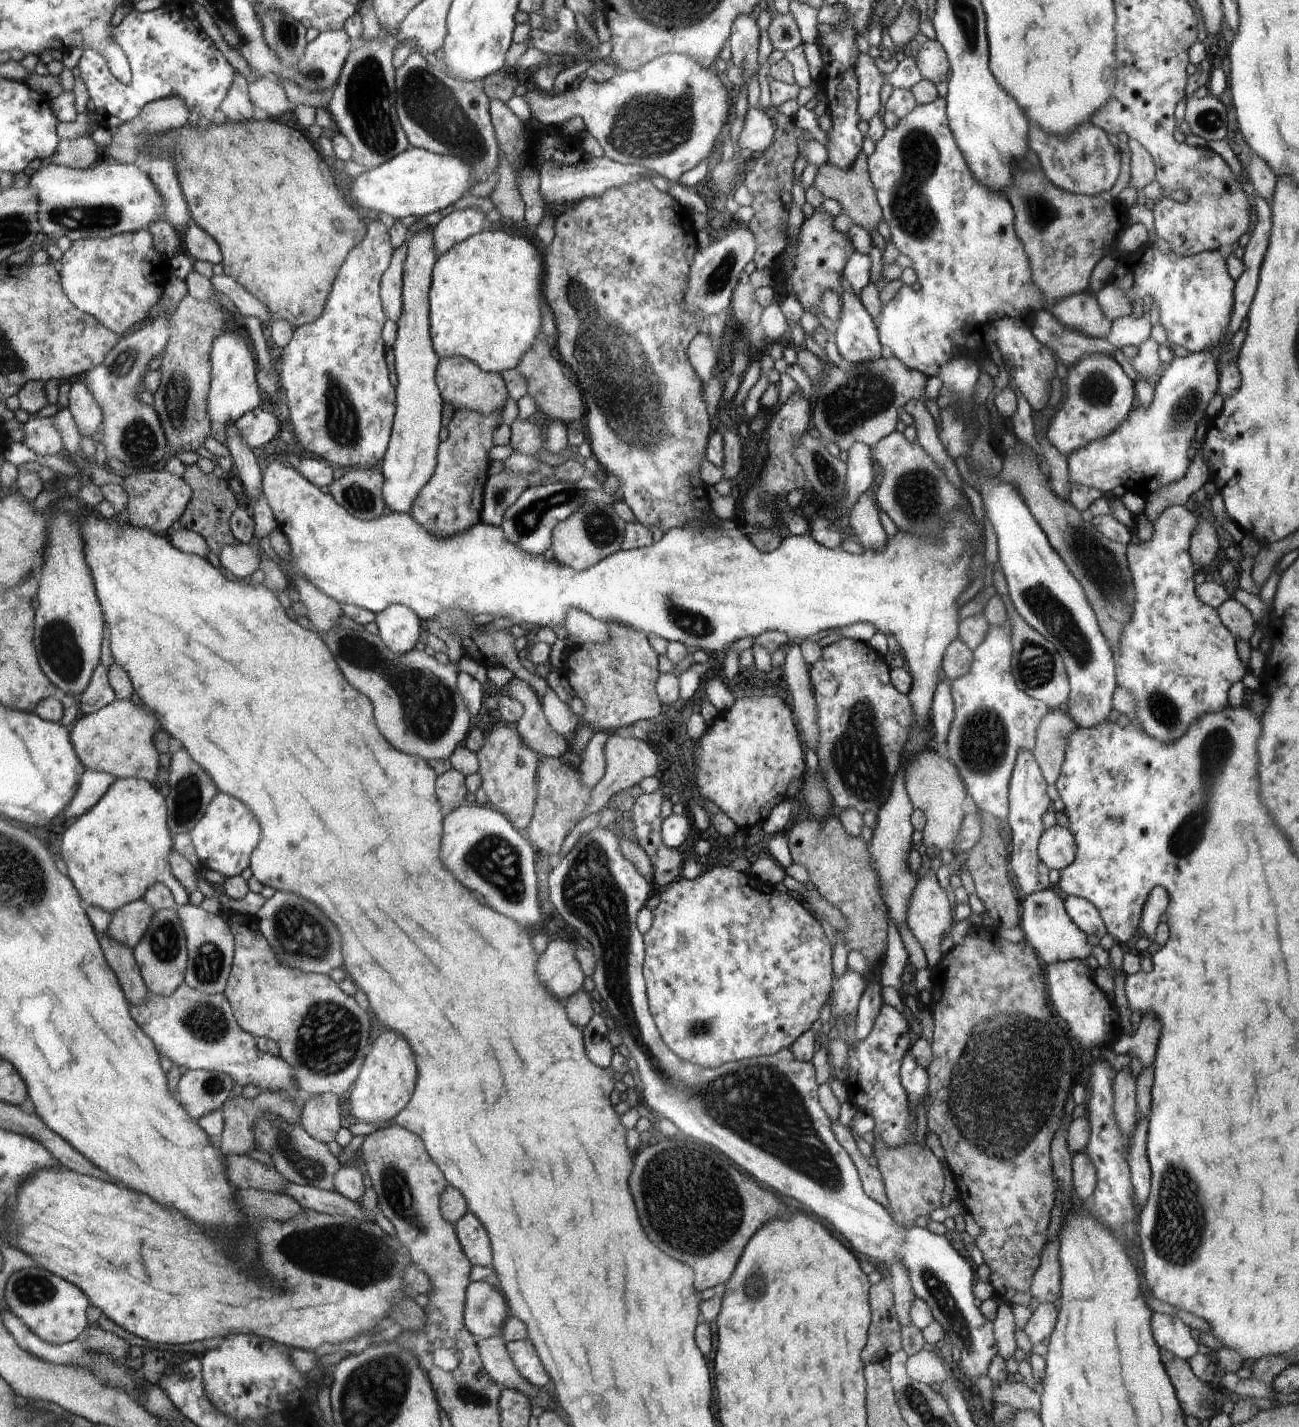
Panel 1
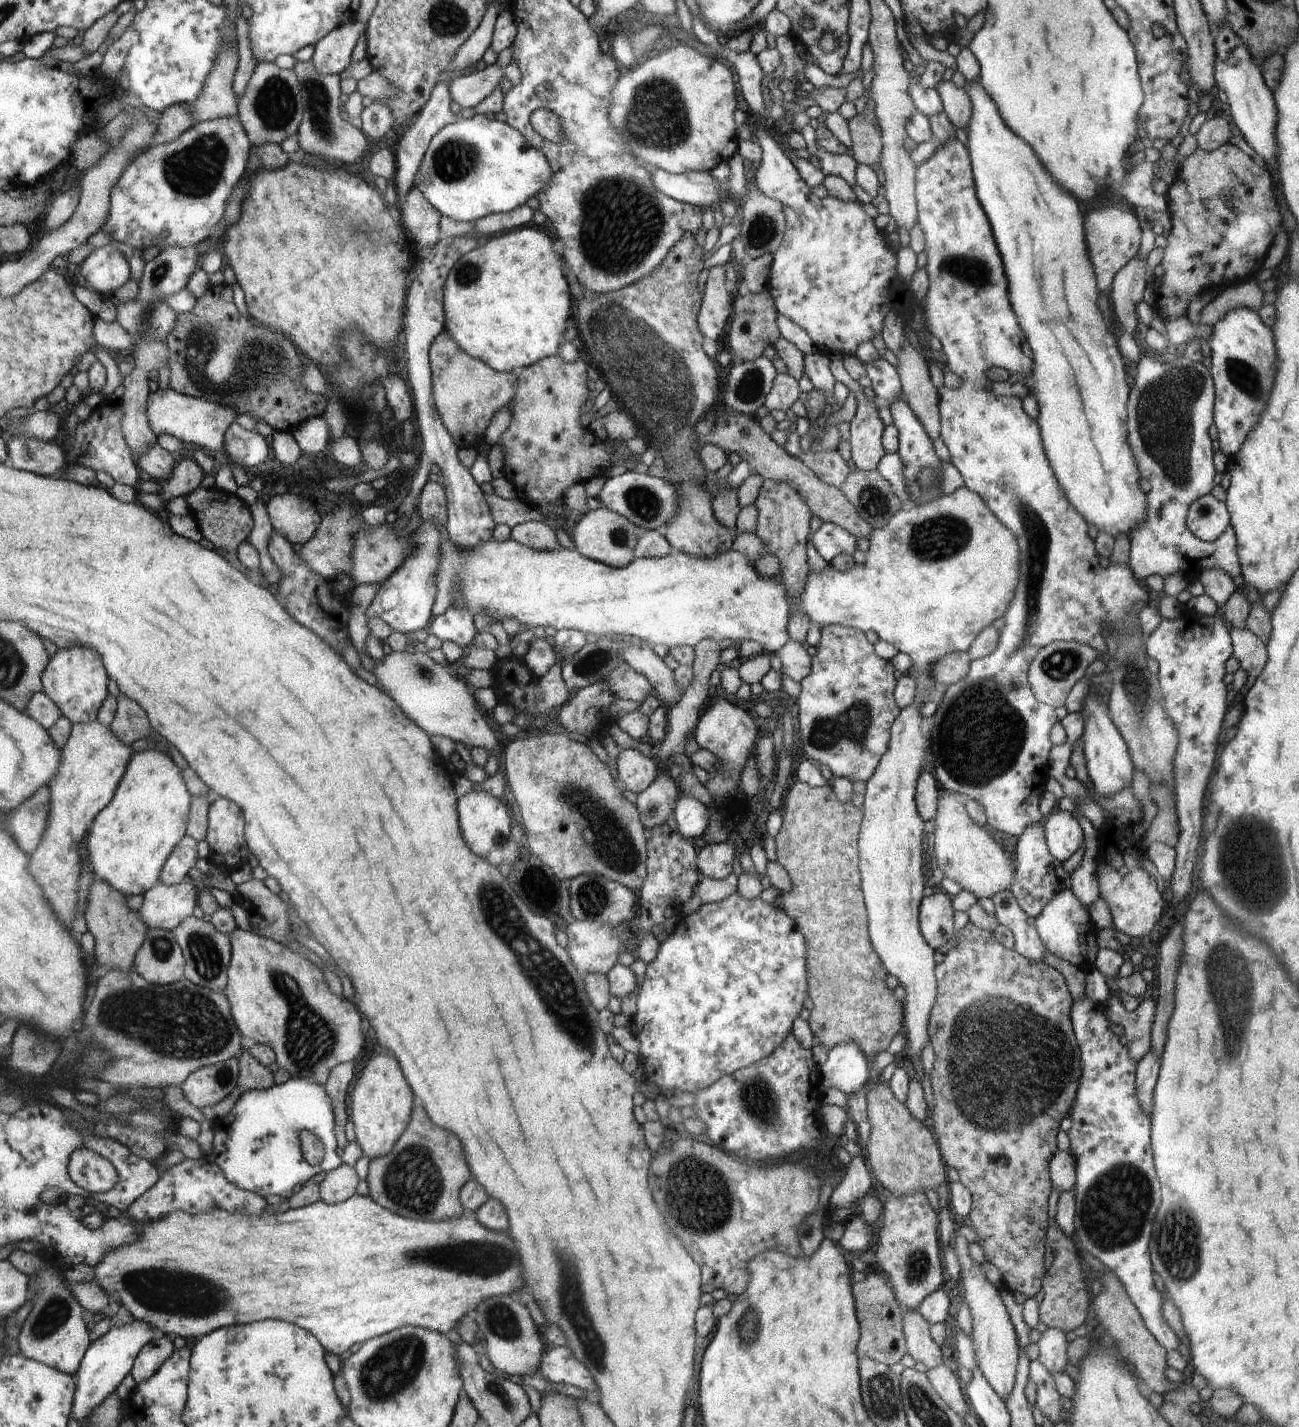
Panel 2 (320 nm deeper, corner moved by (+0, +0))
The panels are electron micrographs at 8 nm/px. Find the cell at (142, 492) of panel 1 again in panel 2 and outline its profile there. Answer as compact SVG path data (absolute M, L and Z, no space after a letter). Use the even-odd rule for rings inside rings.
M185 457L178 462L178 465L174 467L172 476L164 481L164 484L161 484L161 493L157 494L165 502L162 510L166 508L166 504L172 498L176 496L184 497L200 488L200 482L204 480L205 476L205 472L196 461Z

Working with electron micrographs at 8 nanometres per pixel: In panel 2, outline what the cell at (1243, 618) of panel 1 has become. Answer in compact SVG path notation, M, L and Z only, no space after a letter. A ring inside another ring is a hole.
M1230 628L1233 657L1240 662L1240 669L1247 676L1258 678L1267 663L1267 644L1263 643L1250 629Z

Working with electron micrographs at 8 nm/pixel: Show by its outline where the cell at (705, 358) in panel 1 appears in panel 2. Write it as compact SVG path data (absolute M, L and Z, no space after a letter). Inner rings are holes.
M722 265L712 267L708 272L697 323L704 337L715 340L722 334L728 316L732 314L733 300L726 291Z

